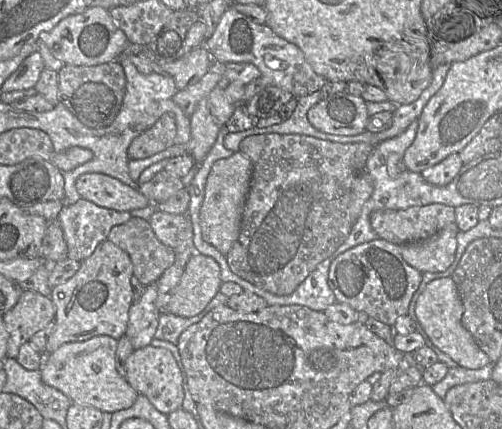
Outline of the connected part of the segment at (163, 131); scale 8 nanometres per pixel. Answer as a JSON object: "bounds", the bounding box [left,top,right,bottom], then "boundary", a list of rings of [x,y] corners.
{"bounds":[128,113,177,160],"boundary":[[[164,113],[156,123],[133,139],[128,148],[131,160],[151,157],[175,144],[177,126],[172,113]]]}

